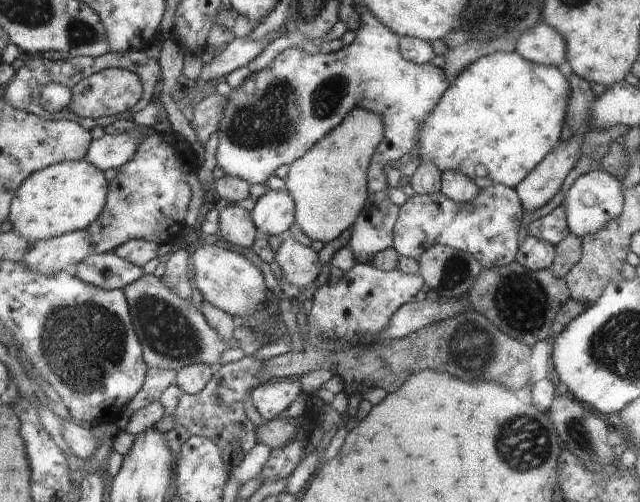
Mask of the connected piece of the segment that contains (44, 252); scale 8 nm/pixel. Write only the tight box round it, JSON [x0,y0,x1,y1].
[25,229,94,273]

